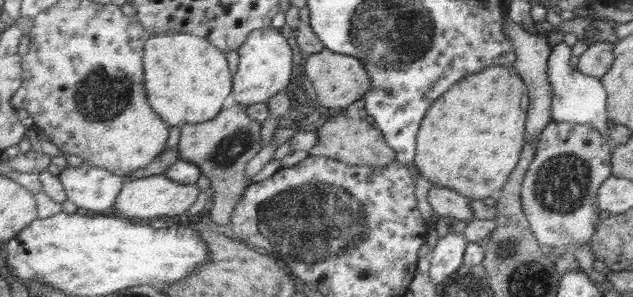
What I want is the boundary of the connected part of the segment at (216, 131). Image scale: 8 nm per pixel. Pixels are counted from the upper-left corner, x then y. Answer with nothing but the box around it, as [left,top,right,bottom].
[178,102,264,225]

